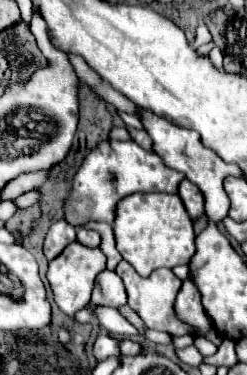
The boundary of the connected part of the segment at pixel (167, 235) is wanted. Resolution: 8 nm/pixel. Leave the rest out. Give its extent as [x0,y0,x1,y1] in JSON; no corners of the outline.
[114,194,194,276]

